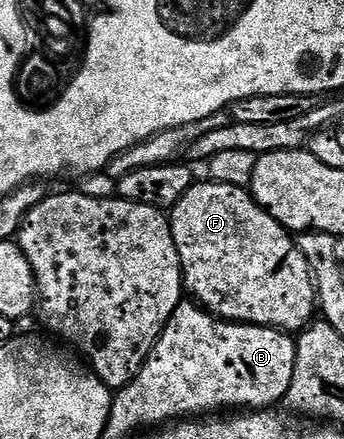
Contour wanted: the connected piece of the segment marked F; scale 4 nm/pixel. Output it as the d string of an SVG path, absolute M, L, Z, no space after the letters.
M210 179L198 180L189 188L187 195L179 199L179 203L168 214L168 219L171 235L175 239L175 251L179 251L184 292L210 313L226 321L266 325L286 331L300 331L314 320L319 309L317 287L313 283L313 273L307 259L295 248L290 230L284 229L253 198L248 188L229 186Z

